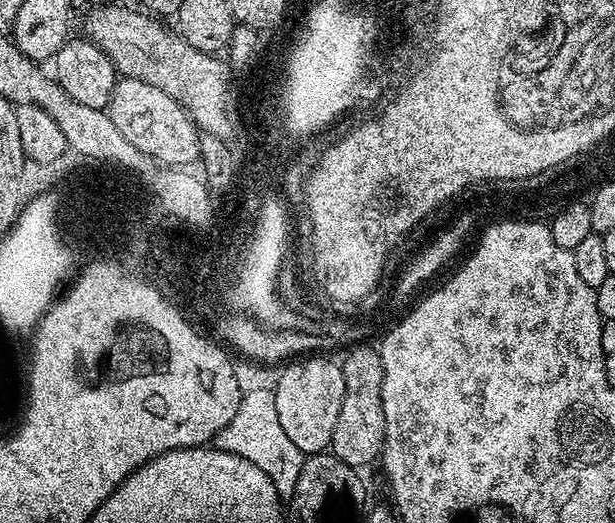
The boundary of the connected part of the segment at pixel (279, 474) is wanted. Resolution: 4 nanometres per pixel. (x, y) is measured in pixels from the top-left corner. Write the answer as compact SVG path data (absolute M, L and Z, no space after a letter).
M267 387L267 389L244 392L241 407L234 415L235 418L229 423L227 431L223 431L218 436L218 442L214 448L237 454L247 459L249 463L254 463L255 467L259 467L268 478L272 479L277 493L283 499L290 498L298 482L306 454L299 451L299 447L284 434L279 415L276 414L273 389Z

